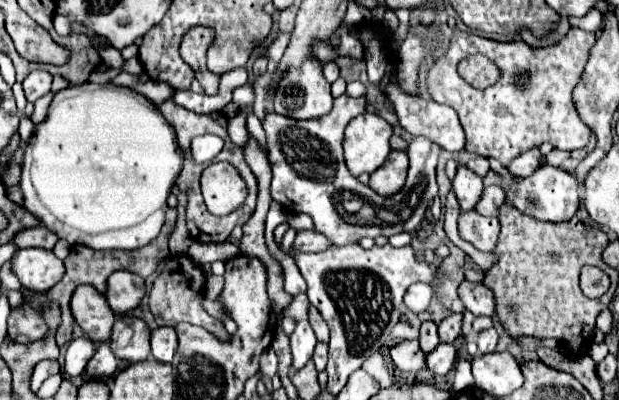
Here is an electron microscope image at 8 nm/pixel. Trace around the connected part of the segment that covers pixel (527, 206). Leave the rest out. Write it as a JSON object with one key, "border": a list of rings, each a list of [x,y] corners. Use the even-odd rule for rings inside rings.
{"border":[[[543,163],[531,177],[515,181],[507,189],[507,201],[511,205],[515,205],[519,211],[523,211],[525,215],[535,217],[539,221],[549,221],[549,223],[561,223],[561,221],[573,219],[581,205],[577,179],[571,173],[567,173],[565,169],[553,167],[549,163]]]}

